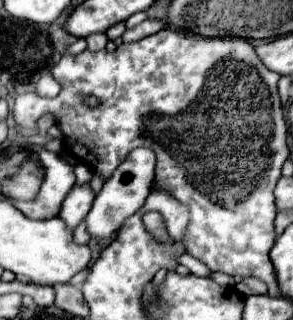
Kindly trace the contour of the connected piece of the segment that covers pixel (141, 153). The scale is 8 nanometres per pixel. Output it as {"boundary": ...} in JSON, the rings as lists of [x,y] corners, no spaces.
{"boundary":[[[136,148],[130,152],[130,156],[114,170],[110,180],[104,184],[104,188],[100,190],[100,194],[92,204],[92,210],[86,216],[86,230],[90,238],[96,238],[96,240],[112,238],[122,228],[122,224],[136,210],[142,208],[154,182],[154,166],[156,166],[156,156],[150,148]]]}

